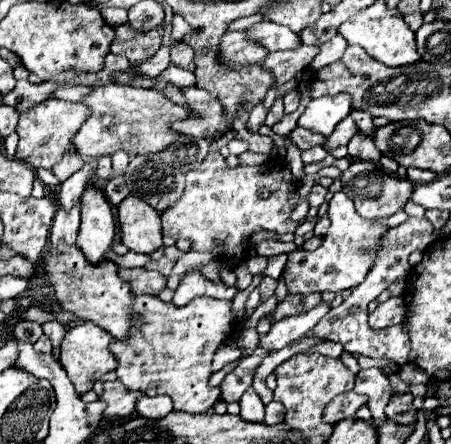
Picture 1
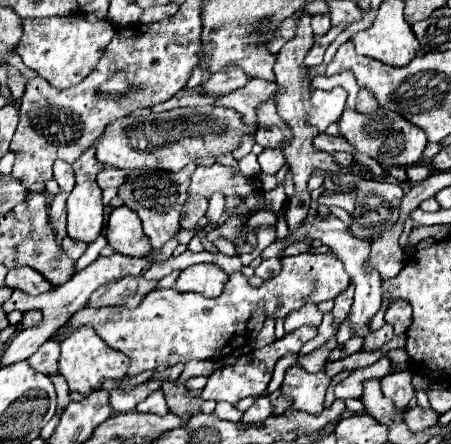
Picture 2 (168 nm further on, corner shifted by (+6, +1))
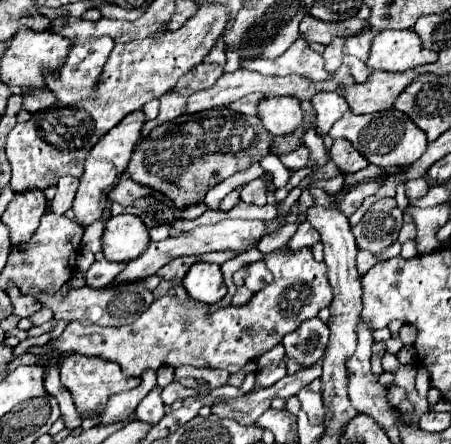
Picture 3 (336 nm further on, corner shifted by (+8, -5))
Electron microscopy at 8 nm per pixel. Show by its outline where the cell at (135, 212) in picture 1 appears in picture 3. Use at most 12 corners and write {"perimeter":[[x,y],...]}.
{"perimeter":[[136,214],[106,222],[102,252],[130,262],[148,248],[146,224]]}

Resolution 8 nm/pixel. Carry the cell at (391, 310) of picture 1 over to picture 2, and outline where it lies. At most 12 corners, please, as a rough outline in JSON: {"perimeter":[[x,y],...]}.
{"perimeter":[[392,326],[372,332],[364,340],[366,352],[380,350],[392,338]]}

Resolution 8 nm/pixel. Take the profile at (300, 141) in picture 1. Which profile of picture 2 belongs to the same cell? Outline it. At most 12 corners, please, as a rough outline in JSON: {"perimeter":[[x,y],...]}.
{"perimeter":[[318,134],[314,146],[318,150],[336,154],[354,148],[342,136]]}

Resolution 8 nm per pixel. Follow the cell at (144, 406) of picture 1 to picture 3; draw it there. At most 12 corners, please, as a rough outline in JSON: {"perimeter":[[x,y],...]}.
{"perimeter":[[156,386],[136,408],[134,418],[156,424],[166,414]]}

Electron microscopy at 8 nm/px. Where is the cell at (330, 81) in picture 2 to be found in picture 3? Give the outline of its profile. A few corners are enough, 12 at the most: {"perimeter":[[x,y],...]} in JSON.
{"perimeter":[[298,38],[276,60],[242,62],[260,74],[330,80],[320,54]]}

